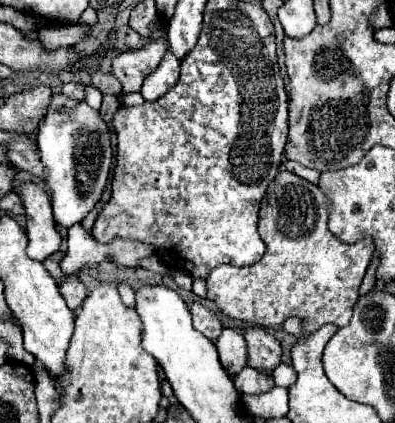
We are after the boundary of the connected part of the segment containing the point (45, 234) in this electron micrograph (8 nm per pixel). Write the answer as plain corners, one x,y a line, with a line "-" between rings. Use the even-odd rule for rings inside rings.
33,182
21,184
19,190
27,216
27,236
29,236
27,256
45,262
47,258
57,254
61,246
61,234
55,228
47,192
43,192
43,188

